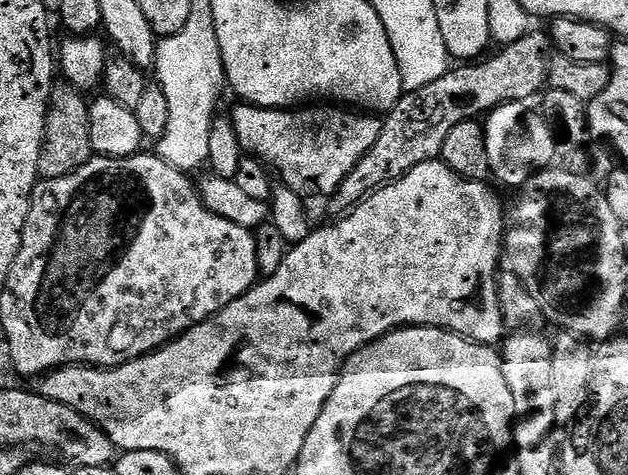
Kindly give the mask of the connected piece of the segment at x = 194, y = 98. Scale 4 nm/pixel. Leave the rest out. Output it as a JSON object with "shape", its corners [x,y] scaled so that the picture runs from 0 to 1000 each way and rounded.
{"shape":[[[283,88],[253,91],[245,124],[244,149],[252,152],[248,173],[261,189],[261,206],[268,206],[268,261],[261,282],[250,297],[250,326],[258,328],[271,345],[304,358],[331,339],[331,274],[338,274],[338,257],[344,248],[341,236],[347,227],[347,208],[354,202],[354,183],[361,183],[360,143],[354,135],[350,97],[344,88],[334,93],[277,93]]]}

